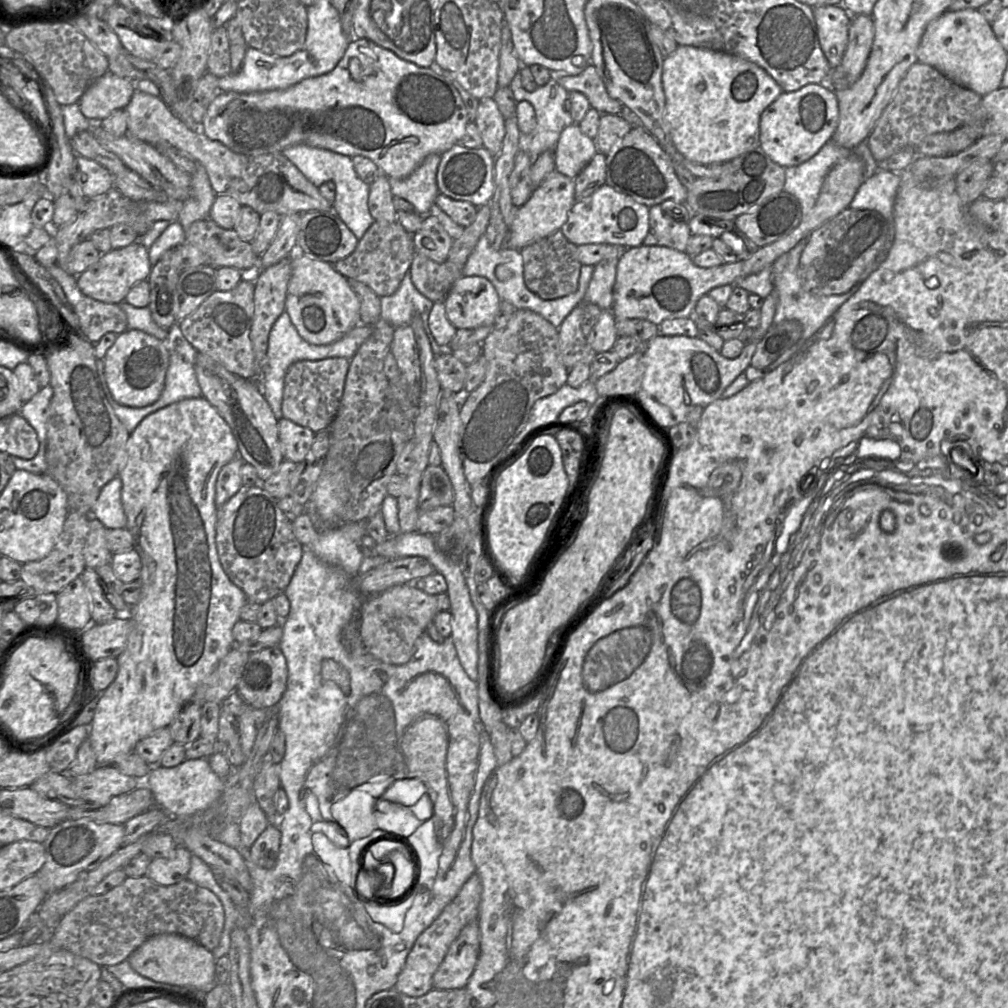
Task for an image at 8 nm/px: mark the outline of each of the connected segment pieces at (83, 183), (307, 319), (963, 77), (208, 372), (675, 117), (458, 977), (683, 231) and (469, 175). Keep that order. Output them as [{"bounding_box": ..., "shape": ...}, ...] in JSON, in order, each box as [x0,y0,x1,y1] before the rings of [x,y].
[{"bounding_box":[74,155,114,199],"shape":[[[76,155],[74,179],[86,199],[98,197],[114,188],[113,175],[105,167],[82,156]]]},{"bounding_box":[285,251,360,344],"shape":[[[295,251],[291,257],[291,278],[287,288],[285,311],[300,336],[310,344],[331,344],[360,323],[360,302],[346,277],[330,263]]]},{"bounding_box":[916,9,1007,96],"shape":[[[964,9],[960,11],[947,10],[926,27],[916,50],[917,62],[927,64],[952,82],[961,87],[985,96],[1000,88],[1001,80],[1007,66],[1007,52],[997,40],[991,24],[976,10]]]},{"bounding_box":[195,353,285,481],"shape":[[[198,353],[195,373],[202,396],[217,410],[231,429],[237,442],[238,456],[252,465],[259,481],[274,475],[285,460],[279,438],[278,420],[266,401],[257,379],[245,379],[228,371],[210,356]]]},{"bounding_box":[662,46,783,164],"shape":[[[677,46],[676,50],[664,59],[662,71],[662,87],[665,95],[664,117],[669,125],[672,143],[681,155],[686,159],[700,164],[726,163],[749,149],[759,145],[760,117],[763,111],[783,93],[776,81],[758,65],[741,57],[722,52],[715,52],[693,46]]]},{"bounding_box":[433,921,479,990],"shape":[[[473,921],[464,927],[448,949],[433,976],[433,988],[441,990],[466,988],[474,972],[479,954],[479,923]]]},{"bounding_box":[643,205,691,252],"shape":[[[660,205],[649,207],[649,231],[643,241],[644,245],[665,246],[685,252],[691,236],[687,222],[666,215]]]},{"bounding_box":[436,144,495,207],"shape":[[[455,144],[441,155],[436,177],[439,193],[470,202],[476,207],[489,204],[494,191],[495,157],[484,147],[466,148]]]}]

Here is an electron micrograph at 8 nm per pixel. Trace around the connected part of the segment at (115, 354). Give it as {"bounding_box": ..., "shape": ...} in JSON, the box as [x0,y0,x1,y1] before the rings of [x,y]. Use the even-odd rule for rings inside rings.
{"bounding_box":[103,329,169,407],"shape":[[[127,329],[118,334],[103,360],[106,384],[117,403],[129,407],[145,407],[159,398],[169,365],[169,353],[163,341],[143,331]]]}

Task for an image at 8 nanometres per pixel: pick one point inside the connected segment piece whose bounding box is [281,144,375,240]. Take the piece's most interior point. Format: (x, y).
(318, 165)

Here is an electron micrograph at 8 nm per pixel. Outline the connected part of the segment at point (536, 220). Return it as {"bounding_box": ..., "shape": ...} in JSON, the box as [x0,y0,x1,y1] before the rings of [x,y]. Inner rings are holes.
{"bounding_box":[506,170,575,250],"shape":[[[554,170],[534,189],[527,202],[514,212],[506,247],[521,250],[561,229],[575,202],[575,180]]]}

